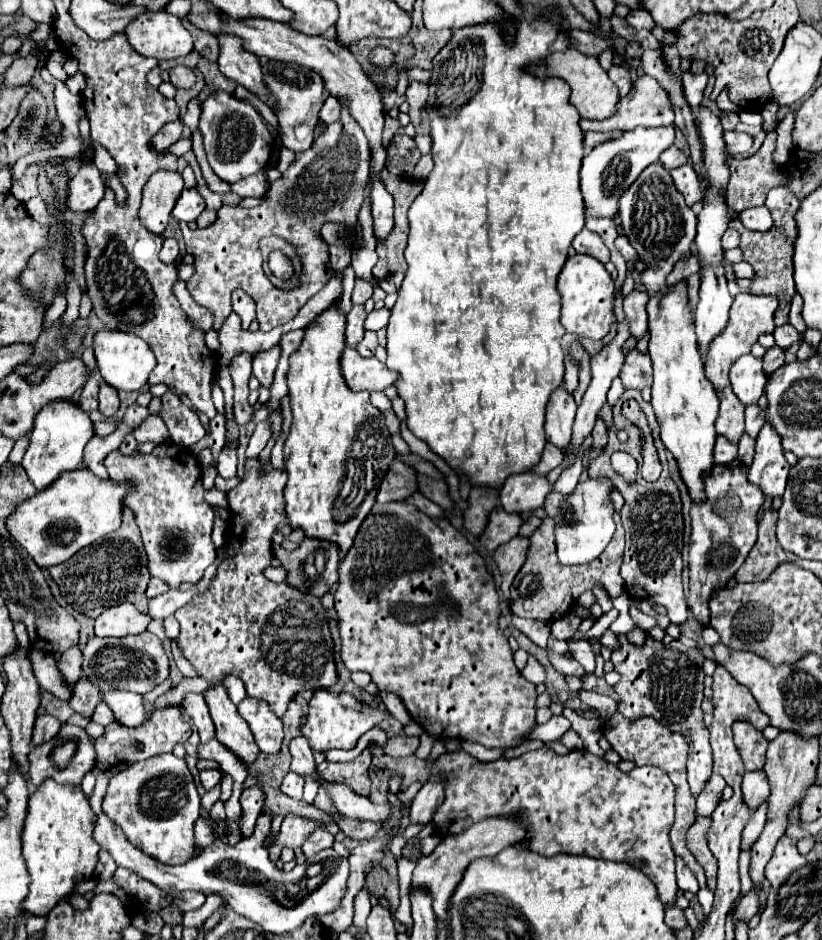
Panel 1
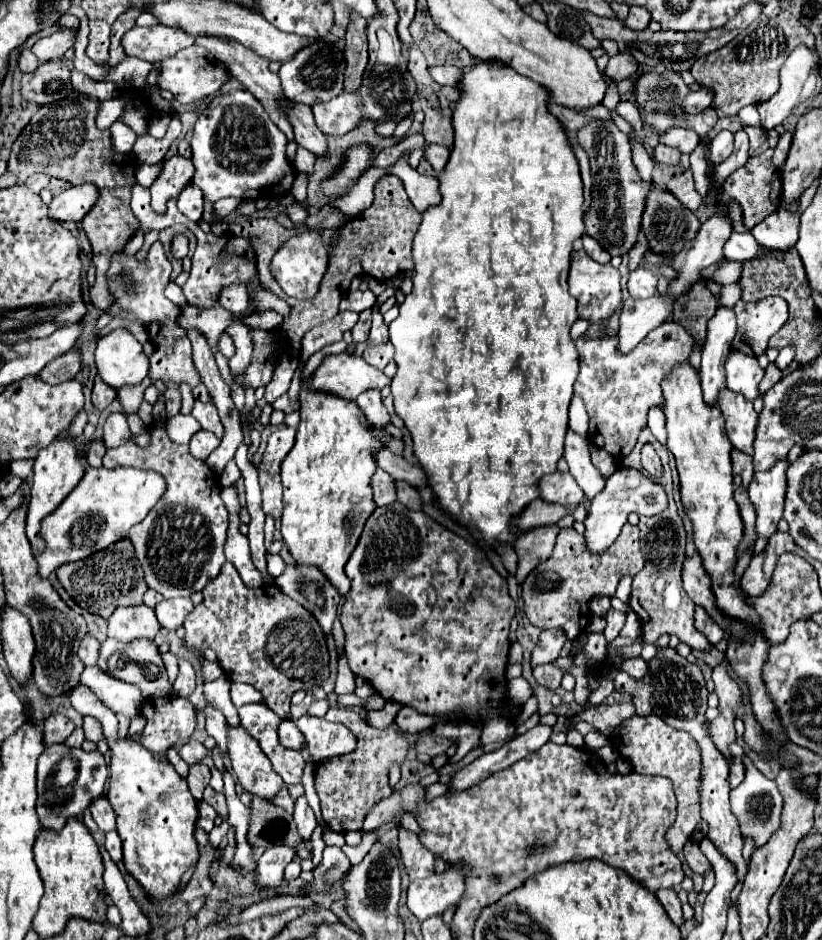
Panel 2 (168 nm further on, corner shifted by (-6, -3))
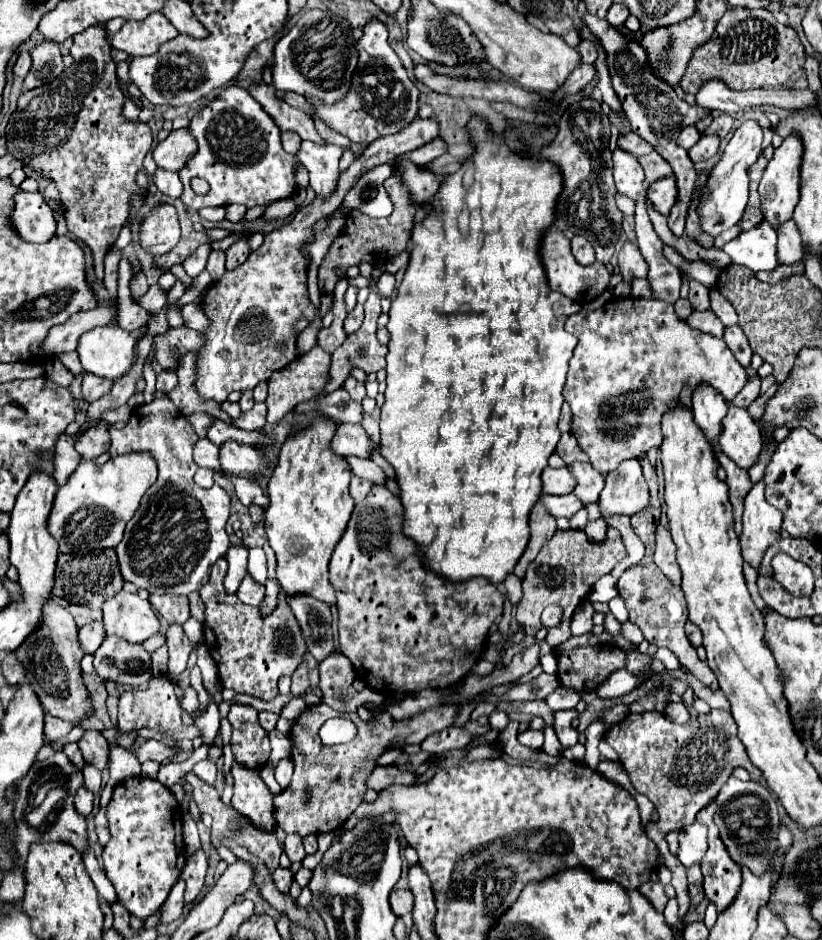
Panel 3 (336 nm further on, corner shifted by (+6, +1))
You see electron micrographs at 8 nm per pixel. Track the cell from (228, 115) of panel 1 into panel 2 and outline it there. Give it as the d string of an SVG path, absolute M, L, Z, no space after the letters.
M249 91L219 93L199 115L193 129L193 183L201 187L209 201L229 195L237 199L261 199L267 193L283 195L295 179L293 167L285 157L285 145L285 135Z

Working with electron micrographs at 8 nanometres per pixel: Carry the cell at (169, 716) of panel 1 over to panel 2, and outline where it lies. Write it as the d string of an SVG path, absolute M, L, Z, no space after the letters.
M177 695L147 699L141 715L147 717L147 725L139 743L153 755L165 755L171 747L179 749L191 741L195 729L195 705L189 699Z

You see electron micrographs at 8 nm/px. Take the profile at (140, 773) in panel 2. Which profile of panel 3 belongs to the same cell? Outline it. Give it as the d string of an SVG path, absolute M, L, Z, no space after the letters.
M131 777L115 785L113 797L107 805L107 819L109 819L109 831L111 841L103 849L103 867L105 875L115 887L119 903L135 917L147 919L159 911L159 907L165 903L171 887L181 877L181 871L185 867L187 855L183 845L183 833L181 833L181 807L173 793L159 783L157 779L149 777Z

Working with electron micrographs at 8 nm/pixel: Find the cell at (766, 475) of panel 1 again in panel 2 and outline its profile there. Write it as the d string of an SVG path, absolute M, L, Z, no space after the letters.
M787 459L777 461L767 471L757 471L749 483L749 499L757 509L757 533L769 537L777 531L785 505L785 469Z

